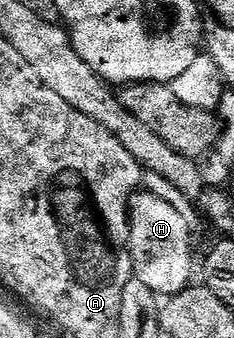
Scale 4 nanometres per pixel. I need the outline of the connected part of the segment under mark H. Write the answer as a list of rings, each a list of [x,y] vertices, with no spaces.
[[[148,190],[139,191],[130,201],[130,257],[134,263],[134,276],[160,298],[175,296],[191,287],[190,271],[194,268],[194,260],[190,257],[190,222],[180,210]]]

